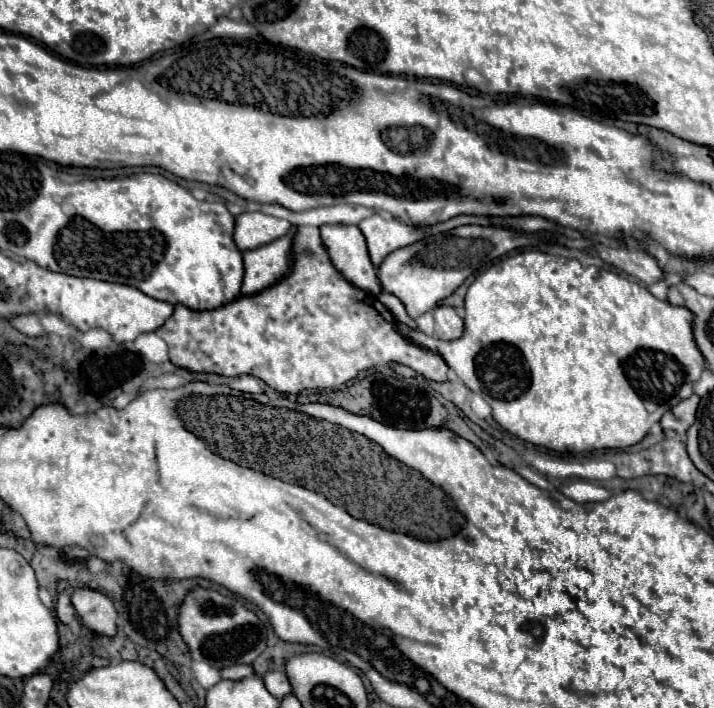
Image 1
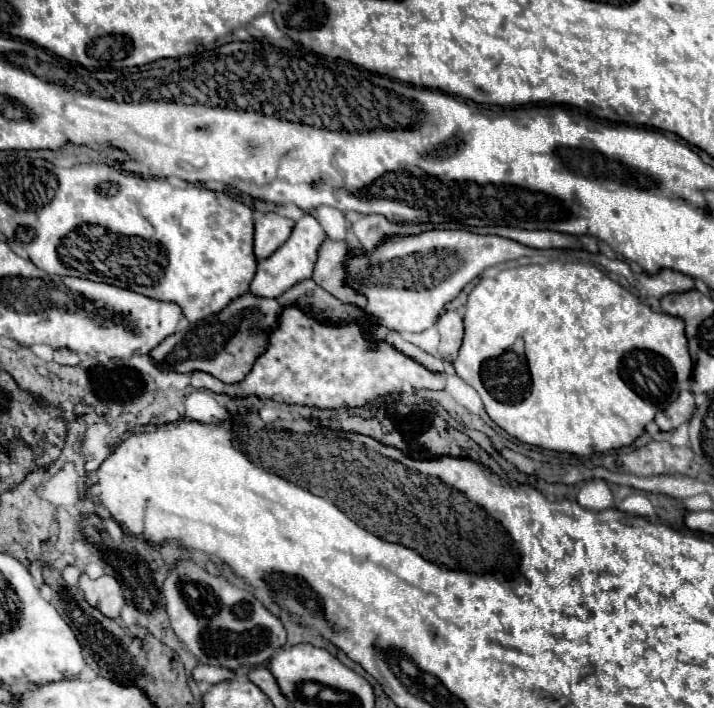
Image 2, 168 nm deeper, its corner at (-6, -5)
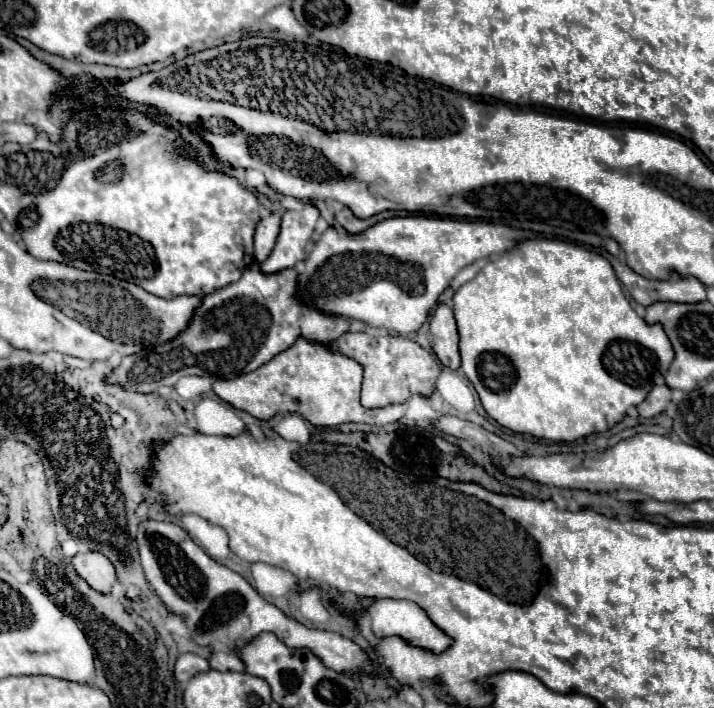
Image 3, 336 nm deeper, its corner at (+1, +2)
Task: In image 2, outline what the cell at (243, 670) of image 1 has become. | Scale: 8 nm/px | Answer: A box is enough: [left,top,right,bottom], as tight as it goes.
[193,665,235,685]

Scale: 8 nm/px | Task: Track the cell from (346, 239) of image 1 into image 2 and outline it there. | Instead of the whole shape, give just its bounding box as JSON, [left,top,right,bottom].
[313,239,367,307]

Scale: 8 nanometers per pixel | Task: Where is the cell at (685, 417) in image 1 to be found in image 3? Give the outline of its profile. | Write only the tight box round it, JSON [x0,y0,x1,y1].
[638,386,672,418]

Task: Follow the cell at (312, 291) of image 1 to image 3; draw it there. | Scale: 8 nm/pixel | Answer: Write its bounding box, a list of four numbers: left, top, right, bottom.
[212,338,408,428]

